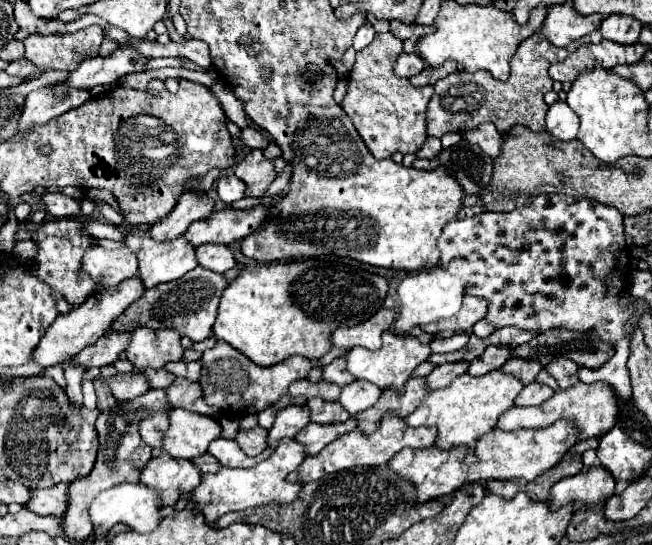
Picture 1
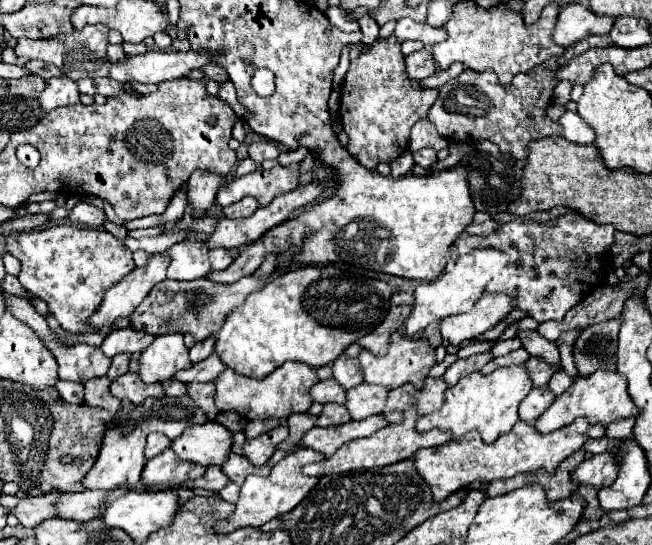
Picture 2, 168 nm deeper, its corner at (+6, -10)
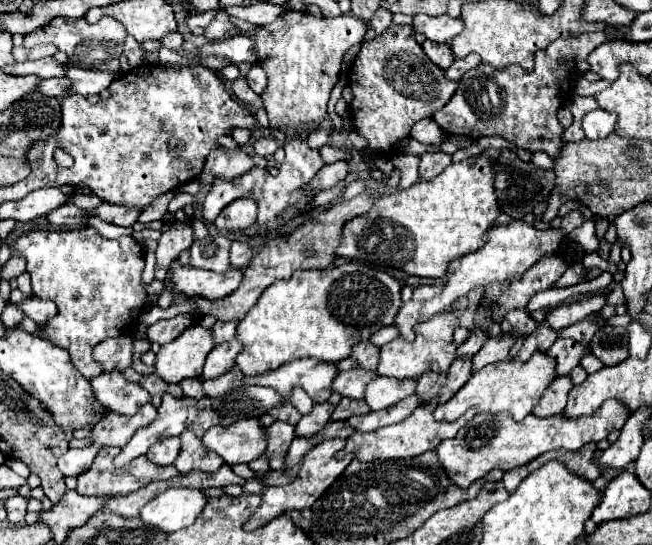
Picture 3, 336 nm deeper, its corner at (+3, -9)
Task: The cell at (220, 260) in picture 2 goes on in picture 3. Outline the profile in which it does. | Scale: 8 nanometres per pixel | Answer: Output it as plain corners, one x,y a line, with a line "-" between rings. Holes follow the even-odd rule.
233,241
231,243
231,251
229,251
229,261
233,267
237,269
245,269
251,261
251,249
247,243
241,241

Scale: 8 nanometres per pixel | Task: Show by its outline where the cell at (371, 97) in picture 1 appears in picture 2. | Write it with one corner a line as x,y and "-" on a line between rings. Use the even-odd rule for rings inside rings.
392,34
378,38
360,58
352,60
344,80
340,98
342,128
348,134
348,152
368,170
376,170
380,162
392,162
408,148
410,128
426,118
426,112
438,98
438,88
428,90
418,84
408,84
406,62
400,50
400,40

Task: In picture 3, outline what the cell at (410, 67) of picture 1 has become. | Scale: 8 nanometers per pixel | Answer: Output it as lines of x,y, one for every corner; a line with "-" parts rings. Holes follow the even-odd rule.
425,41
423,43
423,51
425,55
431,59
431,63
435,63
437,67
441,67
443,71
455,61
453,53
449,51
447,43
433,43
433,41

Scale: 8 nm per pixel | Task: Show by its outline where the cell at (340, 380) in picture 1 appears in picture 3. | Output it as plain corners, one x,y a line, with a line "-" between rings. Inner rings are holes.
369,341
365,343
357,343
351,351
351,359
357,361
357,369
367,369
367,371
375,371
377,369
377,355
379,355
379,347
371,345

